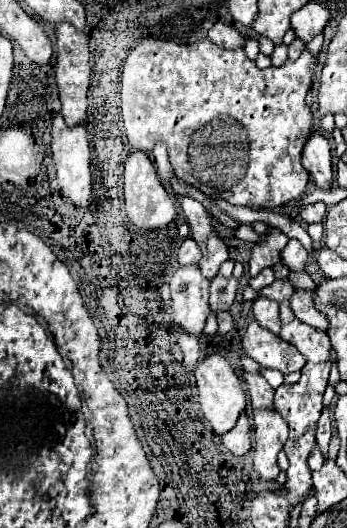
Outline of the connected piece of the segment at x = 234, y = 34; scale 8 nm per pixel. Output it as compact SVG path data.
M215 23L207 37L215 43L215 45L221 45L225 49L237 49L237 47L243 47L245 45L245 37L231 25L225 25L225 23Z

